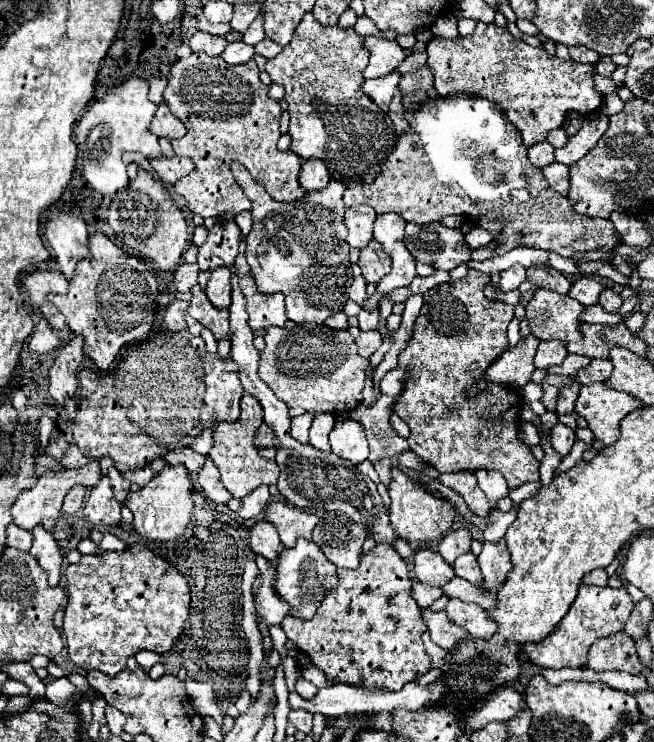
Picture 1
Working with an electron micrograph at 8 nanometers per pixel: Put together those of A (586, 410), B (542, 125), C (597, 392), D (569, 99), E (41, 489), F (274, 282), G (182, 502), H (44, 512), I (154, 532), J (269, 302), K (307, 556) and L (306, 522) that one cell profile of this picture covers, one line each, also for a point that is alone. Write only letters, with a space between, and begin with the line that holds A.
A C
B D
E H
F
G I
J
K
L

